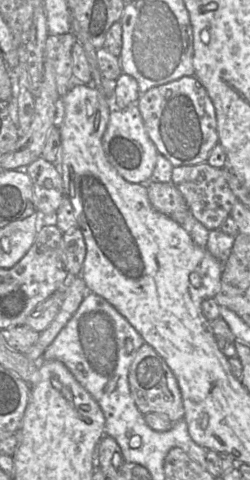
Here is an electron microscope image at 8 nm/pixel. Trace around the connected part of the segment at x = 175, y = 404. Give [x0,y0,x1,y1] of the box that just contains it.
[128,343,185,423]

